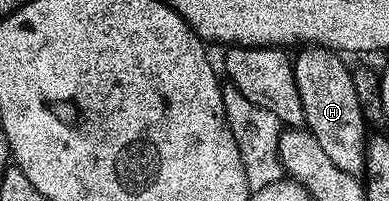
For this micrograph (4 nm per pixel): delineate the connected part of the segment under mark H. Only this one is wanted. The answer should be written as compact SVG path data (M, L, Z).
M305 45L300 52L300 55L295 55L292 75L298 96L302 98L304 126L318 140L319 147L330 156L335 167L359 175L364 169L364 110L360 107L356 82L343 62L345 59L337 51L328 50L325 46Z

